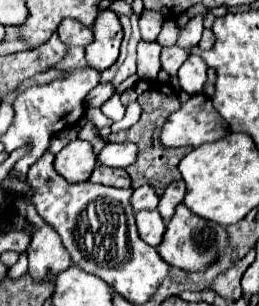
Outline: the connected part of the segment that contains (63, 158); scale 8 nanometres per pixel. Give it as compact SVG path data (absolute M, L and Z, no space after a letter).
M83 139L71 141L67 147L63 147L55 155L55 169L59 175L63 175L67 181L87 181L93 173L93 167L97 163L93 145Z

